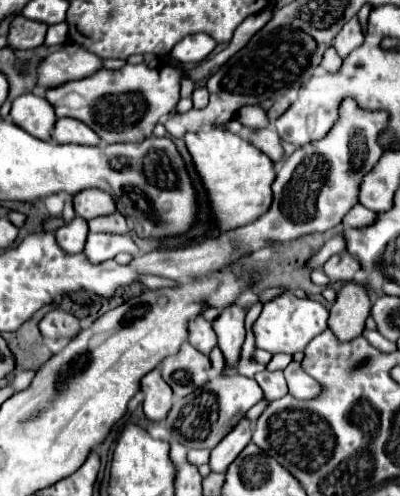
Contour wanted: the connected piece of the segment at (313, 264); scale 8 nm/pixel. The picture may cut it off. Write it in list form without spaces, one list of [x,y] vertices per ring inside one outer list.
[[[342,232],[337,237],[326,242],[321,249],[315,252],[314,257],[311,257],[306,262],[306,267],[310,271],[320,269],[333,255],[339,254],[343,250],[345,250],[345,240]]]

